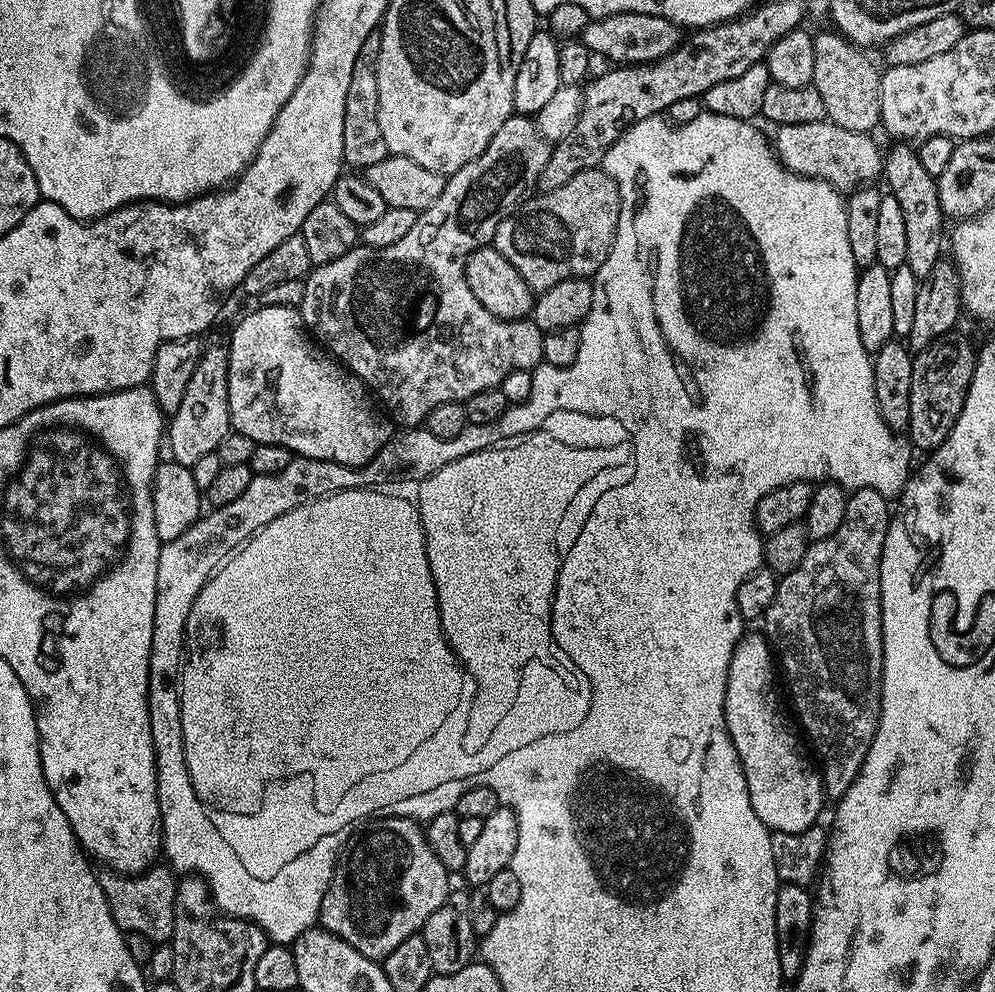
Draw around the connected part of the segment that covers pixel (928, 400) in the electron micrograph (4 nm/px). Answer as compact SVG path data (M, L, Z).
M956 335L942 336L915 353L914 378L910 382L910 422L906 429L913 449L931 450L946 442L950 430L954 430L954 422L958 422L958 414L962 414L978 352L966 337Z

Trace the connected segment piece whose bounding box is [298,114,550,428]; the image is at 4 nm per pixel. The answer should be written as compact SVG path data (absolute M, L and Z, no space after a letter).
M513 114L510 118L506 118L506 122L502 122L498 134L494 134L494 138L490 138L490 146L486 146L486 150L482 150L482 154L478 154L478 158L474 158L474 162L466 162L466 166L462 166L462 170L458 170L453 176L445 179L442 194L438 194L438 202L434 202L419 213L412 229L399 242L394 242L394 246L351 248L346 254L342 254L342 258L334 258L334 262L315 265L304 280L304 293L298 309L301 318L304 319L304 327L352 375L368 385L374 393L375 399L379 403L381 400L388 407L386 409L387 415L397 425L404 428L423 425L427 421L430 410L434 406L442 406L442 402L461 403L487 388L499 388L500 383L506 378L506 374L510 374L514 370L532 372L540 367L544 359L542 354L544 331L530 318L503 320L490 314L490 310L486 310L486 306L482 306L482 302L478 302L478 298L474 298L474 290L470 290L470 282L466 282L466 262L468 256L474 254L474 250L489 247L495 241L500 223L511 216L524 203L529 193L536 188L538 178L542 174L542 166L546 166L548 161L549 151L550 141L536 129L535 119L531 116Z

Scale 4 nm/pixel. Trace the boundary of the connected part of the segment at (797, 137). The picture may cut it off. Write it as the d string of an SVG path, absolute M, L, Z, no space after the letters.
M825 118L818 122L802 122L802 126L779 125L775 129L774 147L776 156L792 172L824 180L841 194L851 194L867 185L884 170L885 153L876 145L875 135L846 130Z

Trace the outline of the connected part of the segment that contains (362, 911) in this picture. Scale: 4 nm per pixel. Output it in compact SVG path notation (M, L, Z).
M381 816L373 819L364 830L347 845L333 871L330 886L322 898L319 923L366 958L380 962L394 950L394 946L417 935L430 914L448 899L450 873L442 862L438 862L438 854L434 854L425 829L411 816Z

